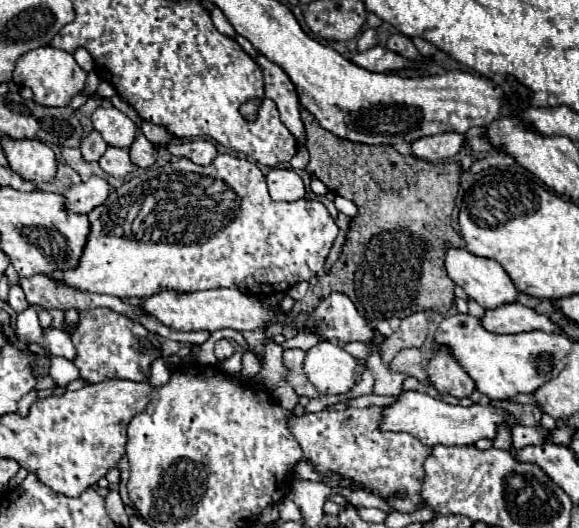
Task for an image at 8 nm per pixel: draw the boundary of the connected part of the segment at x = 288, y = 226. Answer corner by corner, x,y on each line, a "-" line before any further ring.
217,155
215,161
207,167
195,165
189,159
179,159
175,163
165,163
163,167
153,167
147,169
143,175
133,177
129,183
125,183
123,187
119,187
117,191
113,191
105,205
99,205
97,209
91,211
89,215
91,221
91,235
89,235
89,245
85,245
85,257
81,257
81,265
77,269
71,269
69,273
51,273
51,277
65,281
69,285
75,285
81,291
91,291
91,293
105,293
105,295
115,295
119,299
127,299
127,297
151,297
155,293
159,293
161,289
173,289
179,293
195,293
195,291
205,291
205,289
215,289
215,287
231,287
231,289
239,289
245,295
257,295
257,297
269,297
269,295
277,295
277,293
285,293
289,291
295,283
301,281
309,281
311,277
315,277
323,265
325,259
339,235
339,227
335,223
335,219
329,215
327,207
323,205
323,201
319,199
299,199
299,201
273,201
267,193
267,183
263,173
259,171
259,167
247,159
239,159
233,155

